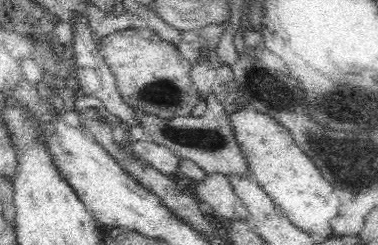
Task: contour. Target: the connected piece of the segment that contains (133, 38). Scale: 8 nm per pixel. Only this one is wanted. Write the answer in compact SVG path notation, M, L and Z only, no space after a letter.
M146 26L117 30L102 38L97 49L115 76L122 100L139 115L170 120L190 115L198 104L199 94L190 78L191 62L154 30Z

